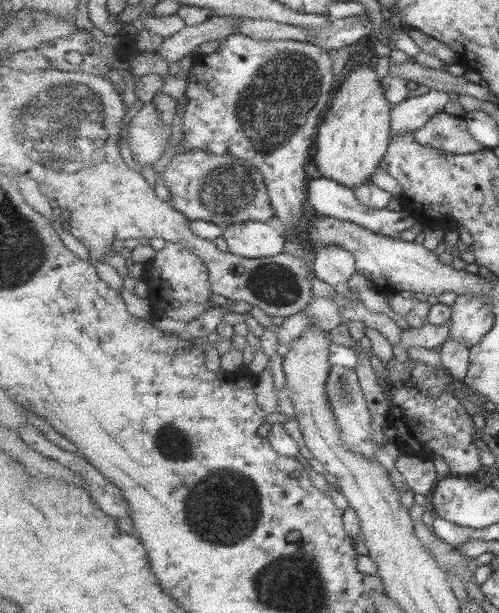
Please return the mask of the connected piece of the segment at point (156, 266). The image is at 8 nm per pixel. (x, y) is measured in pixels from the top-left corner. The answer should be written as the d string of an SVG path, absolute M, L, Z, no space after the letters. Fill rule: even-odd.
M167 242L145 267L145 274L145 283L149 290L147 300L152 307L153 320L170 317L177 321L191 323L210 308L209 303L214 291L210 284L208 265L189 248L177 242Z

